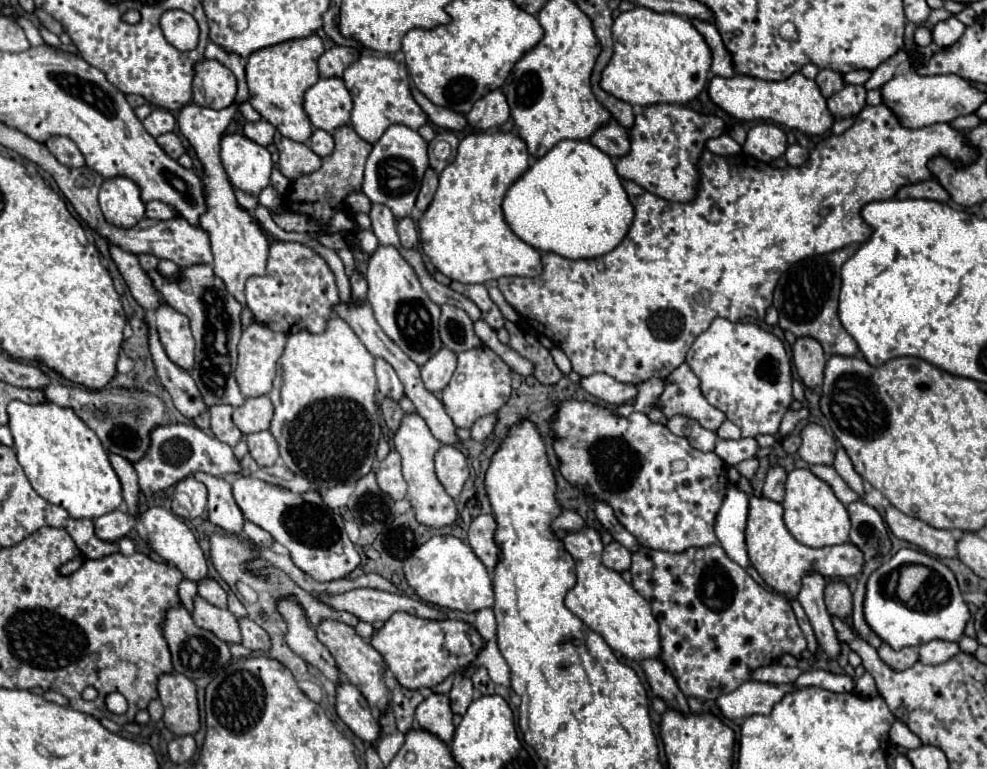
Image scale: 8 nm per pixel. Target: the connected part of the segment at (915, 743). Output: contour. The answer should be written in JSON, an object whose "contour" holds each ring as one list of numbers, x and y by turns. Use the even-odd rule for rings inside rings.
{"contour":[[899,721,893,723,893,727,889,731,889,739,893,745,905,747,905,749,917,749,921,745,921,739,905,723,899,723]]}

